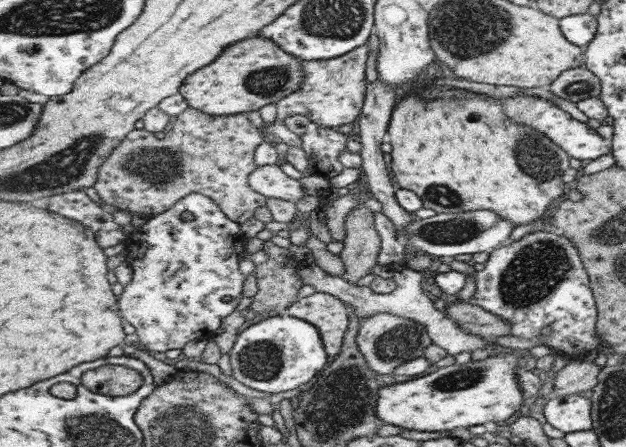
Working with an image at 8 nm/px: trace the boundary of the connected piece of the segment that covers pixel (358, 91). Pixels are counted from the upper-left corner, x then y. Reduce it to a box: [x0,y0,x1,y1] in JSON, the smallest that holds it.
[276,43,368,128]

